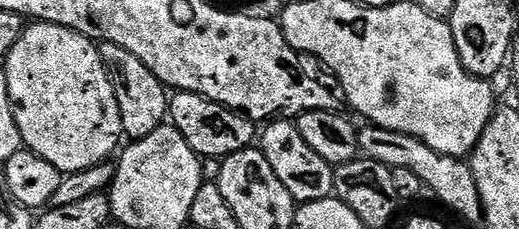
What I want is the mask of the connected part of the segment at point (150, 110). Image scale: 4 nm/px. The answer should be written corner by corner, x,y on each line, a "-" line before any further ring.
101,43
99,50
115,89
115,101
119,101
122,132
133,141
155,133
155,129
166,122
169,113
171,95
165,84
151,73
151,69
147,69
147,65
143,65
143,61
139,61
139,57
135,57
135,53
127,53
123,45

